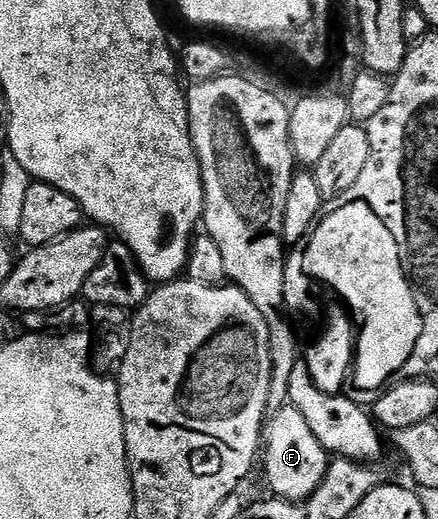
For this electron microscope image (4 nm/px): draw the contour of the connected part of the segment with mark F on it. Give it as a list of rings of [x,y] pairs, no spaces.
[[[293,406],[282,407],[280,411],[270,412],[265,423],[265,446],[261,451],[261,467],[267,474],[270,494],[280,499],[298,501],[307,499],[317,489],[327,472],[329,452],[313,437],[313,429],[305,422],[305,417],[297,413]]]

